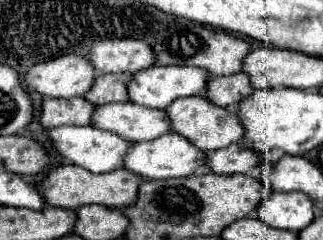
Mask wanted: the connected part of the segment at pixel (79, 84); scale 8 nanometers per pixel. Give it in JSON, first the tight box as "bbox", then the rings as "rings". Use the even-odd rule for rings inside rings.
{"bbox":[26,55,96,97],"rings":[[[64,55],[52,61],[34,65],[26,73],[30,89],[44,97],[82,97],[94,85],[96,69],[82,55]]]}

